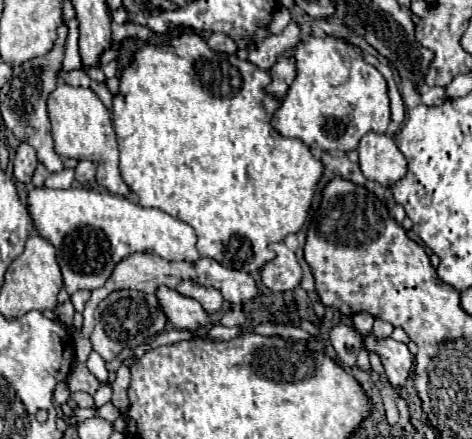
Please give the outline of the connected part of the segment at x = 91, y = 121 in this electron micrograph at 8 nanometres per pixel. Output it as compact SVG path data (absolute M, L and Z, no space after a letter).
M58 83L52 95L48 95L48 119L52 123L52 137L58 155L74 157L78 161L82 159L98 161L96 183L116 195L130 193L128 185L120 177L116 131L112 127L110 113L90 87L72 87L66 83Z

